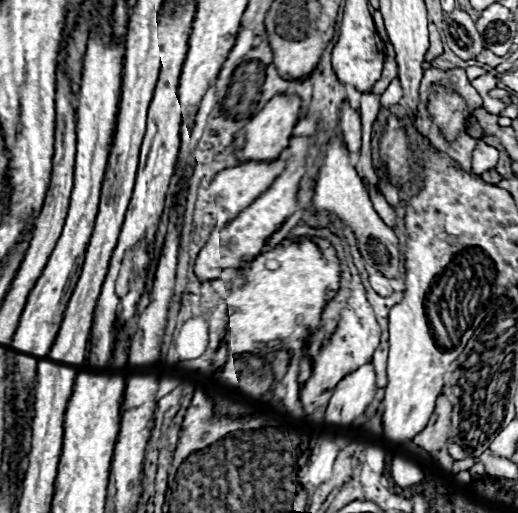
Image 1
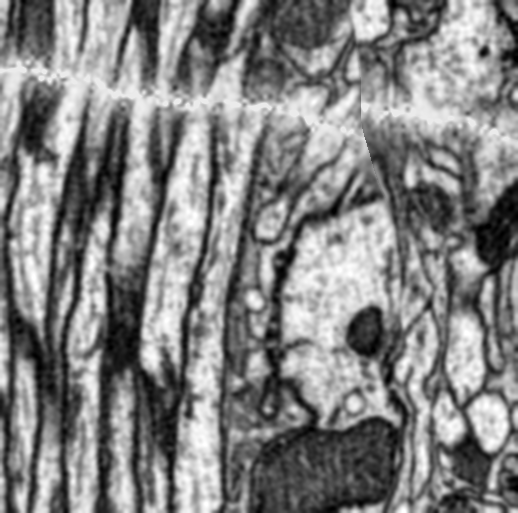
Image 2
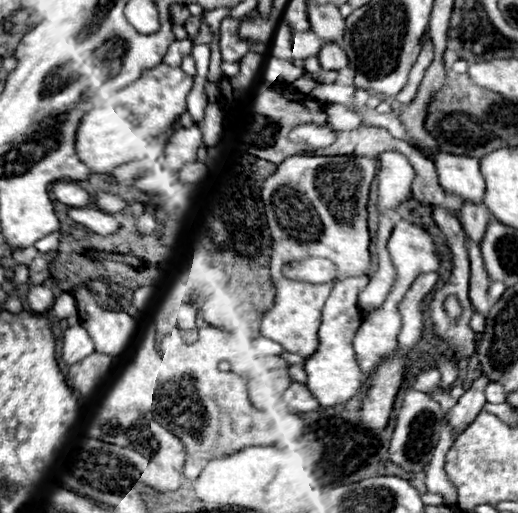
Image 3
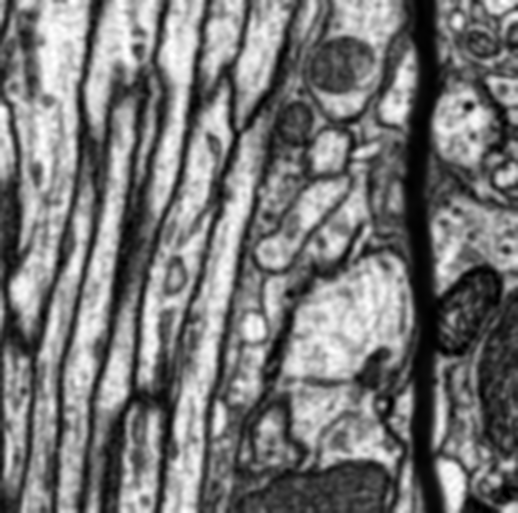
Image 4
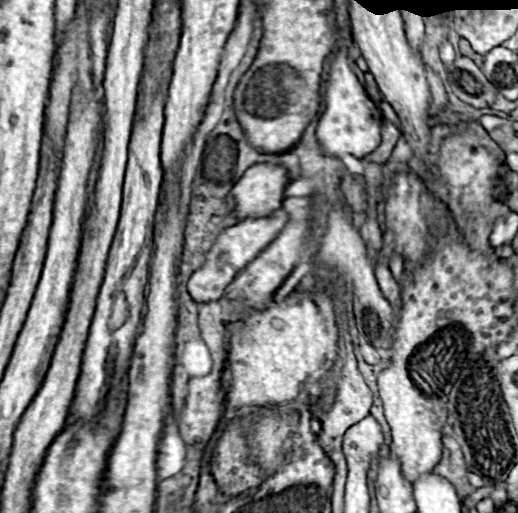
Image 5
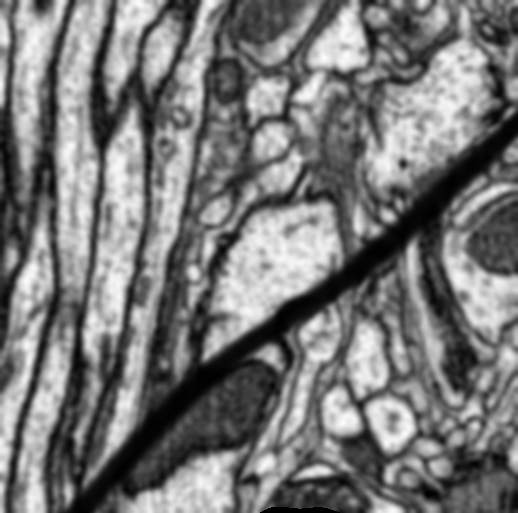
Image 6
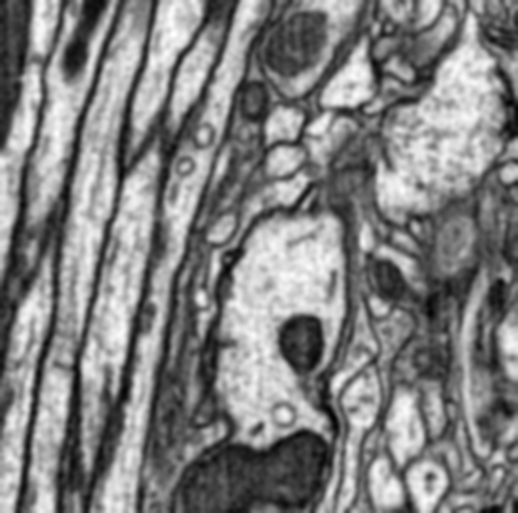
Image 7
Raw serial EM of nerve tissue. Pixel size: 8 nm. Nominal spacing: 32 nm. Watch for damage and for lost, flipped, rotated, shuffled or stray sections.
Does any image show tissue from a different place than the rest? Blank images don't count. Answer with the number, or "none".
3

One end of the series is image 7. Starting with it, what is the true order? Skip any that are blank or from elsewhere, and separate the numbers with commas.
7, 6, 2, 4, 5, 1

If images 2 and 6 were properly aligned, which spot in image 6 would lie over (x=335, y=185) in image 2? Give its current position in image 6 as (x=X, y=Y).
(x=285, y=184)

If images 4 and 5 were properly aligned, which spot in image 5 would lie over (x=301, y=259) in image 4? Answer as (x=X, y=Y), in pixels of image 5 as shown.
(x=231, y=291)

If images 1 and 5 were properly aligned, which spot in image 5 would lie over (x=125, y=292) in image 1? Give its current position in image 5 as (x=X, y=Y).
(x=118, y=325)

